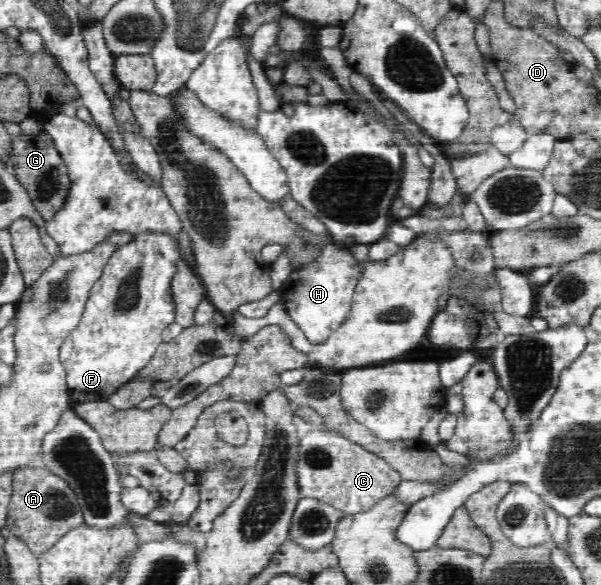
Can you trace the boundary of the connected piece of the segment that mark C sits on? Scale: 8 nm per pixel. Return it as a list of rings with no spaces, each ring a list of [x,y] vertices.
[[[317,429],[301,439],[295,473],[301,496],[329,503],[348,515],[367,511],[379,500],[392,495],[403,481],[400,472],[381,456],[335,431]]]

